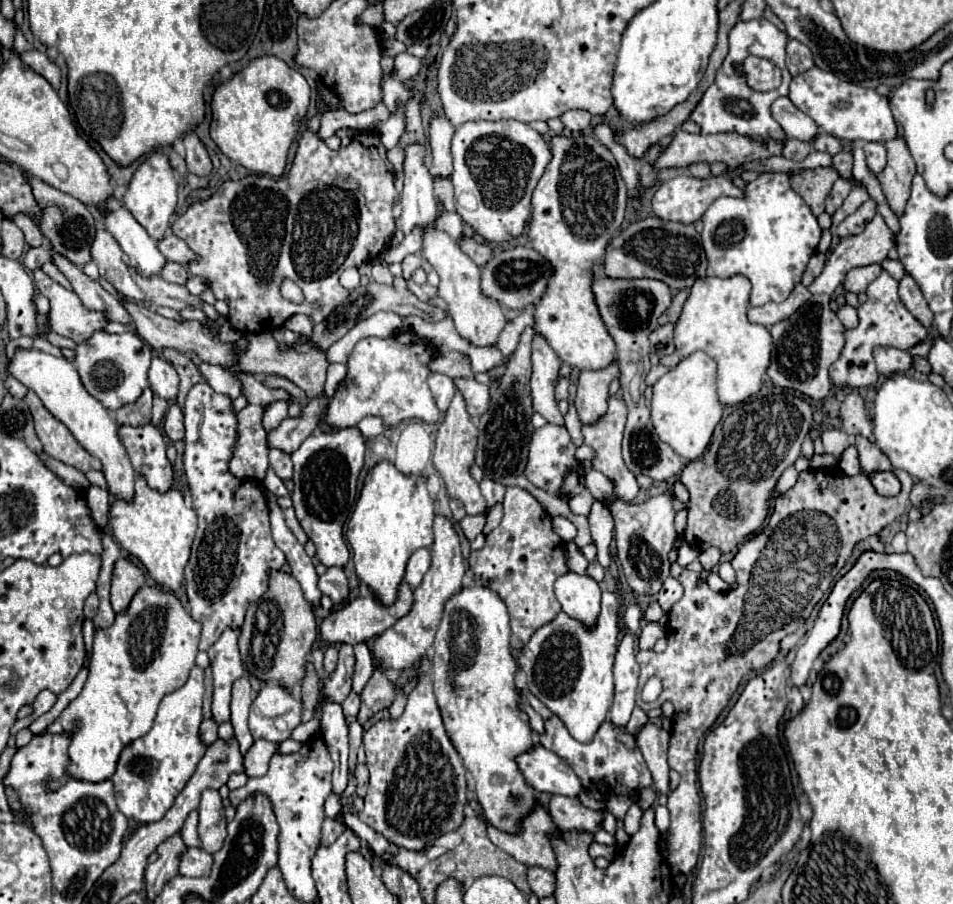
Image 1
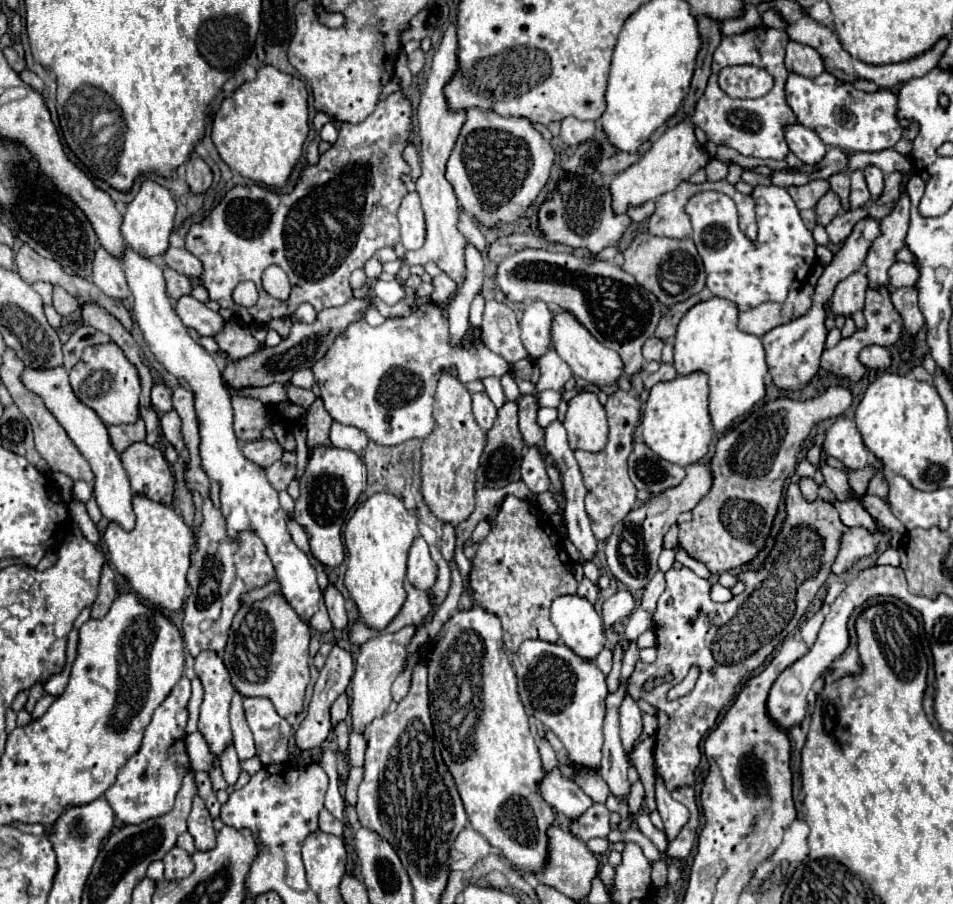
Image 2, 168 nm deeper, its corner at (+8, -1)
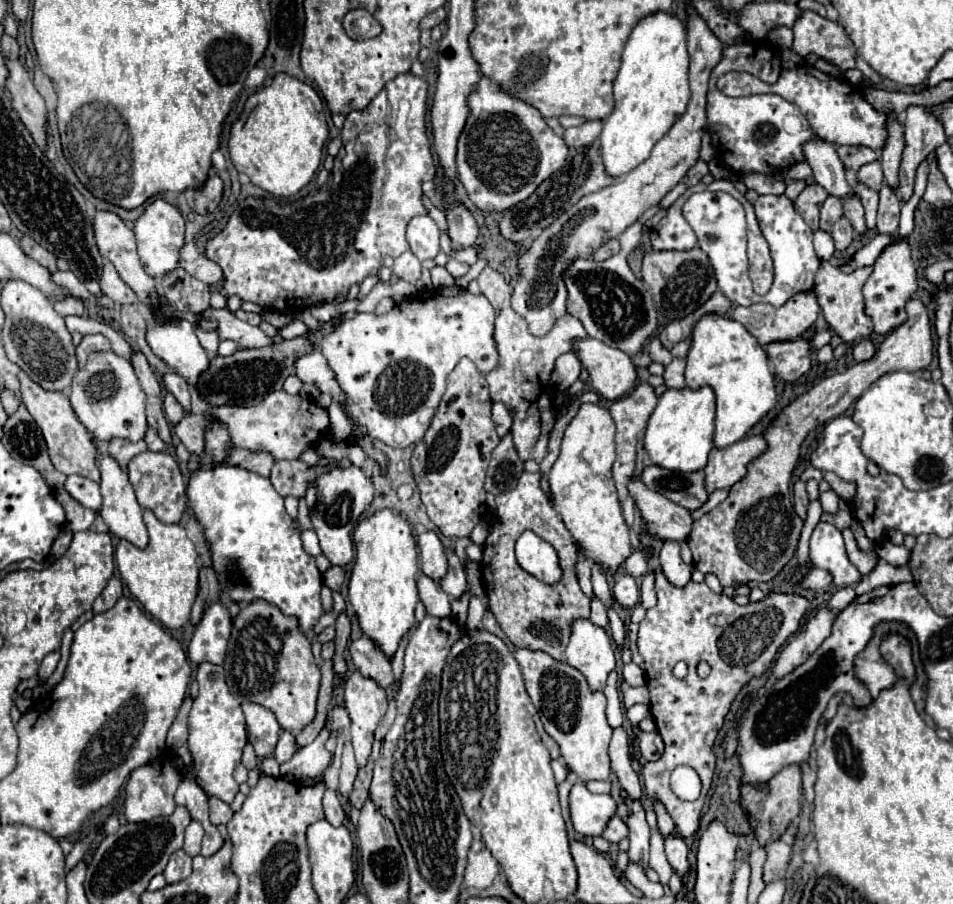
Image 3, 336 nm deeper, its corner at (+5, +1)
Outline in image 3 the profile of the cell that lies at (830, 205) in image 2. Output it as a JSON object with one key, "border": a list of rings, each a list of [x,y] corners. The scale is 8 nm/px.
{"border":[[[828,196],[824,206],[822,206],[822,212],[820,212],[820,230],[824,232],[830,232],[834,222],[842,216],[842,202],[838,198],[832,198]]]}

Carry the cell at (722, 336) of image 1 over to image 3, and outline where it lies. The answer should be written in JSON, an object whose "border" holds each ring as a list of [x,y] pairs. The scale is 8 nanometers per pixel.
{"border":[[[718,314],[704,316],[694,326],[686,366],[686,386],[690,390],[710,386],[716,394],[716,448],[740,442],[776,406],[774,376],[768,368],[764,350],[740,322]]]}

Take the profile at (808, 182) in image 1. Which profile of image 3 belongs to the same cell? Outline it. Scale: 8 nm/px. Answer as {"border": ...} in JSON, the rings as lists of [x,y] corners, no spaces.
{"border":[[[812,184],[812,186],[806,186],[794,202],[794,210],[804,218],[804,222],[808,222],[812,230],[818,230],[818,214],[826,196],[828,194],[822,186]]]}

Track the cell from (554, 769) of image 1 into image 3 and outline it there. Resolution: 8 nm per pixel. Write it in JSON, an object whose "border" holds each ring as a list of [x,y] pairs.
{"border":[[[582,782],[570,790],[570,812],[576,832],[582,836],[602,836],[604,826],[616,814],[616,802],[610,794],[594,794]]]}

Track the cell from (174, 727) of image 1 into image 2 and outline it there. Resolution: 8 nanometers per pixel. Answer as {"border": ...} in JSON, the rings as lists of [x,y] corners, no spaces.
{"border":[[[183,676],[169,698],[155,710],[151,724],[145,730],[141,748],[119,770],[115,784],[105,792],[109,806],[123,824],[141,824],[145,820],[167,814],[175,804],[175,794],[181,788],[183,776],[191,770],[189,754],[185,750],[187,702],[191,696],[191,682]]]}

